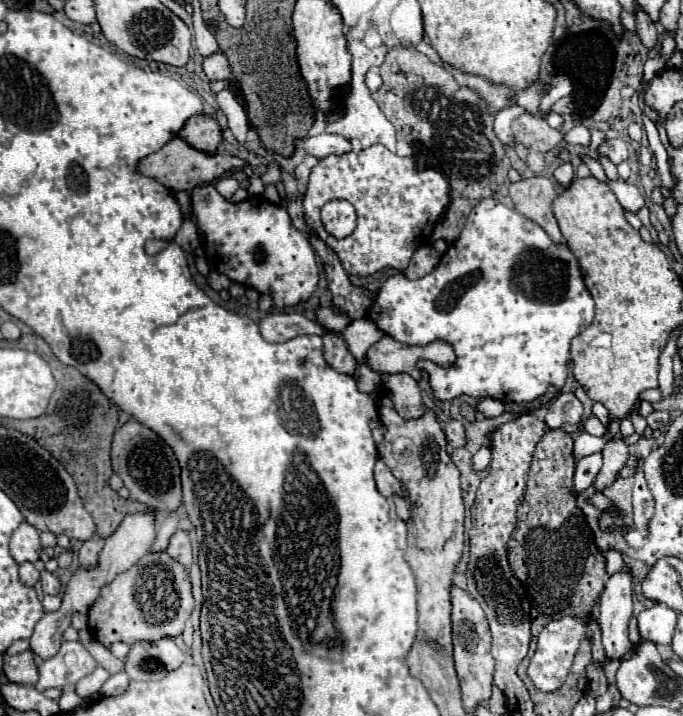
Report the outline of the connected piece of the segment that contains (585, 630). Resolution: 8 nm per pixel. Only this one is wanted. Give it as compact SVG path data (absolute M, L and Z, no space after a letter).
M562 617L562 619L554 621L554 623L548 623L540 631L536 653L534 653L534 657L530 659L530 665L528 665L528 677L532 679L532 683L540 691L550 693L559 689L565 683L569 675L569 668L573 664L574 653L576 653L576 649L578 649L584 635L592 637L592 655L594 655L596 661L602 663L606 659L606 655L604 655L602 643L600 643L600 627L598 627L596 621L580 623L574 617Z

